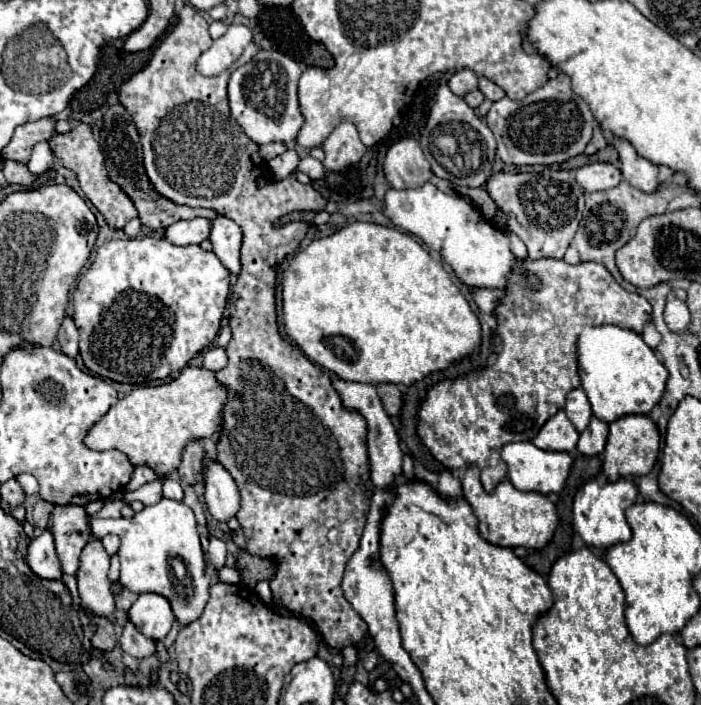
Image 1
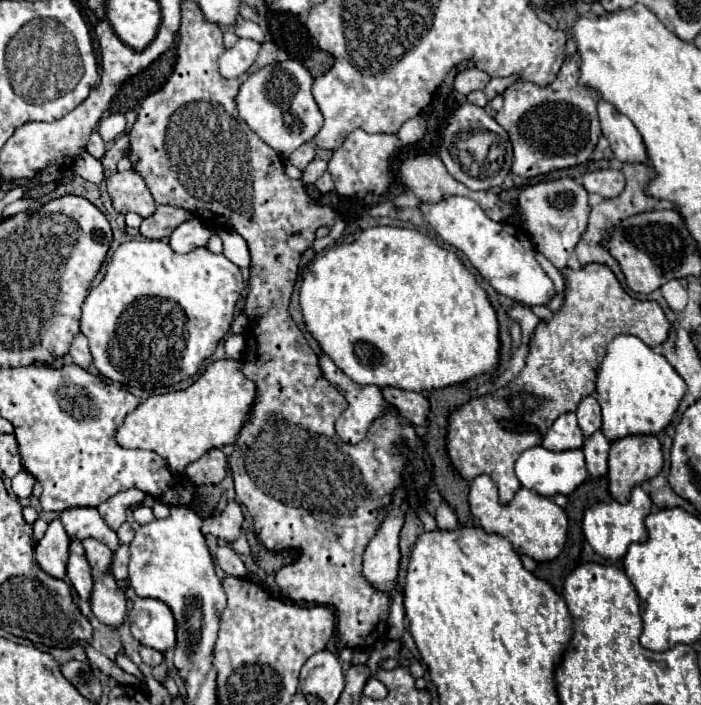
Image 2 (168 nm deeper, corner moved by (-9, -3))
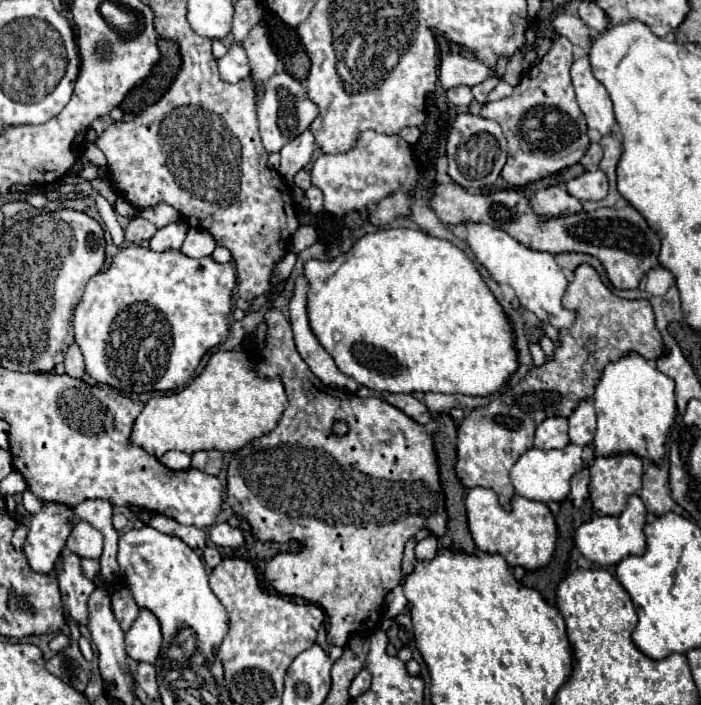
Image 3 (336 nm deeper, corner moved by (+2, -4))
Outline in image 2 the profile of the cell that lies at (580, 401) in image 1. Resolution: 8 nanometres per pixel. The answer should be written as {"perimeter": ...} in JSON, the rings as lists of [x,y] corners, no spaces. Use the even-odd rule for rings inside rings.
{"perimeter":[[[593,395],[585,397],[579,403],[577,421],[579,421],[579,427],[581,427],[585,437],[589,437],[589,435],[593,435],[595,431],[601,429],[601,407],[599,407],[599,403]]]}

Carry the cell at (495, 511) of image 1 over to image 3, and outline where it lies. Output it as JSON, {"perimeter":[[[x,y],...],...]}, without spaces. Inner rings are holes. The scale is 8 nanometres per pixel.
{"perimeter":[[[472,488],[466,496],[466,510],[468,510],[468,524],[474,538],[474,544],[480,552],[486,554],[502,554],[510,568],[524,568],[524,570],[538,570],[544,568],[556,546],[556,522],[552,512],[544,502],[526,500],[522,496],[514,496],[512,510],[506,512],[498,504],[498,496],[490,488]]]}

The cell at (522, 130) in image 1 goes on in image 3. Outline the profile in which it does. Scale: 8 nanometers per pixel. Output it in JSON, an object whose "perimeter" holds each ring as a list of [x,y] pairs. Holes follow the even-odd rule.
{"perimeter":[[[558,38],[550,52],[524,72],[512,96],[482,104],[480,116],[496,120],[506,134],[508,162],[502,168],[502,178],[510,186],[526,186],[530,182],[542,180],[566,168],[572,154],[576,154],[580,160],[590,146],[586,134],[586,118],[576,106],[576,94],[568,74],[572,60],[572,44],[568,38]]]}

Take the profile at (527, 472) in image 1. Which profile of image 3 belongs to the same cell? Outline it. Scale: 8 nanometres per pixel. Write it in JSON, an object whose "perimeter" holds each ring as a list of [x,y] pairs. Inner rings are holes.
{"perimeter":[[[568,444],[562,450],[538,450],[538,448],[530,448],[526,450],[518,462],[512,468],[512,480],[514,480],[514,488],[516,494],[528,498],[528,500],[538,500],[538,502],[560,502],[568,496],[568,486],[570,486],[570,478],[582,470],[584,464],[594,460],[594,450],[590,446],[576,446],[576,444]]]}

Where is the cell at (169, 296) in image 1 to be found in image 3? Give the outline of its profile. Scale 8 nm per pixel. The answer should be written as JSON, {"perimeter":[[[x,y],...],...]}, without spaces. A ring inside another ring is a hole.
{"perimeter":[[[128,246],[124,250],[120,250],[120,254],[114,256],[112,264],[108,270],[102,270],[100,274],[96,274],[88,284],[86,284],[86,292],[74,312],[74,334],[76,334],[76,344],[80,346],[84,360],[86,360],[86,372],[100,384],[108,384],[124,394],[140,394],[140,392],[166,392],[166,390],[180,390],[196,372],[196,368],[200,366],[202,356],[222,344],[228,334],[230,334],[230,320],[228,316],[232,314],[232,290],[236,286],[236,272],[232,264],[218,264],[212,258],[188,258],[184,254],[180,254],[178,250],[166,250],[166,252],[152,252],[148,248],[142,246]]]}

